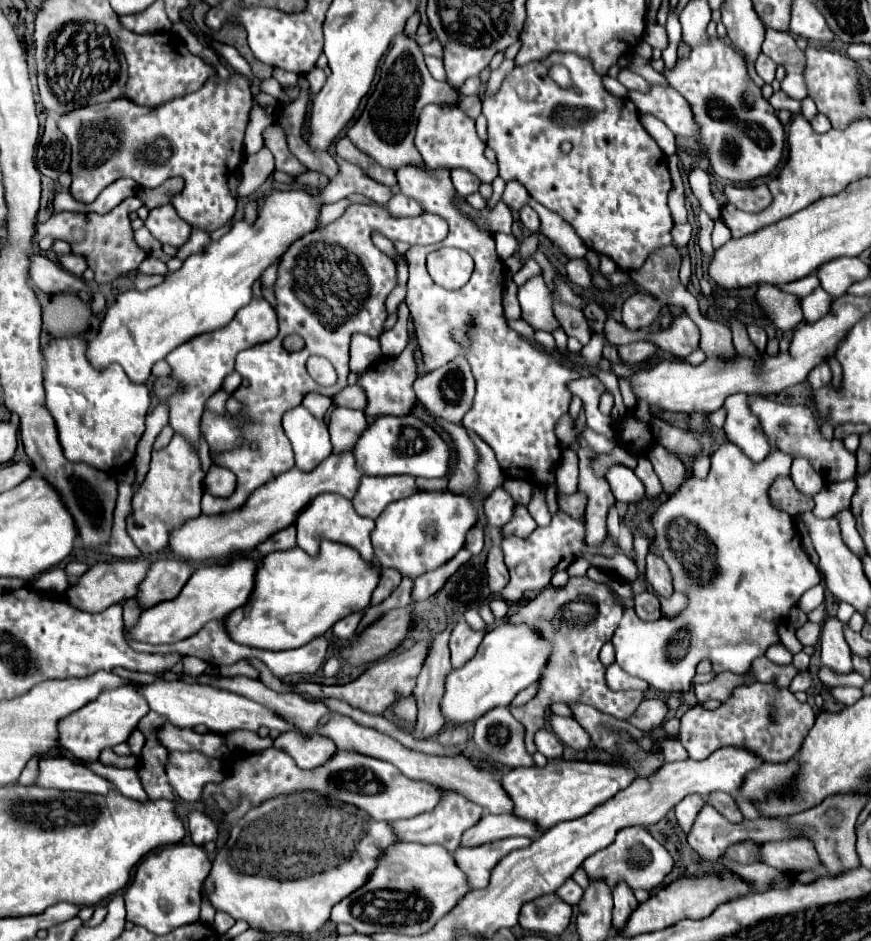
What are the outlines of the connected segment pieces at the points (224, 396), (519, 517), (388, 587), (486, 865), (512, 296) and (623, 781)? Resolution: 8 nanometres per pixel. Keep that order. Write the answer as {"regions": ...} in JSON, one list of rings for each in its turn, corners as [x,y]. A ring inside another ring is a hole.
{"regions":[[[[218,391],[216,395],[212,395],[210,399],[208,399],[208,403],[206,403],[206,409],[210,409],[210,411],[216,411],[216,413],[220,413],[220,411],[226,411],[226,401],[232,397],[232,393],[228,393],[228,391]]],[[[516,507],[516,513],[512,517],[510,523],[506,523],[506,527],[502,529],[504,537],[508,535],[518,535],[518,537],[526,537],[528,533],[532,533],[536,529],[536,521],[530,517],[526,507]]],[[[384,569],[382,571],[382,579],[380,579],[380,585],[374,589],[374,593],[372,593],[372,599],[370,599],[370,605],[378,605],[378,603],[382,603],[386,597],[390,597],[390,593],[400,585],[400,581],[402,581],[402,575],[400,575],[400,571],[396,571],[396,569]]],[[[506,837],[480,847],[460,847],[454,853],[456,865],[468,875],[472,889],[484,889],[490,879],[494,865],[514,849],[528,847],[532,841],[528,837]]],[[[510,283],[504,293],[504,313],[508,319],[520,319],[520,305],[516,299],[516,285]]],[[[554,759],[540,767],[518,767],[506,771],[502,785],[514,801],[514,815],[536,821],[544,831],[568,819],[588,815],[594,807],[612,799],[620,789],[636,779],[636,771],[620,759],[618,763],[592,763],[592,761],[566,761]]]]}

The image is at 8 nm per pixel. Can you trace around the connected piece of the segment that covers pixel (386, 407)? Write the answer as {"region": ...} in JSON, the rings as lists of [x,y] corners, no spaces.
{"region":[[[410,341],[408,349],[404,349],[402,355],[392,357],[392,359],[380,359],[376,365],[368,367],[358,375],[358,385],[366,393],[366,407],[364,413],[368,419],[376,419],[380,415],[410,415],[414,405],[416,405],[416,395],[412,391],[412,383],[418,377],[418,367],[414,359],[414,341]]]}

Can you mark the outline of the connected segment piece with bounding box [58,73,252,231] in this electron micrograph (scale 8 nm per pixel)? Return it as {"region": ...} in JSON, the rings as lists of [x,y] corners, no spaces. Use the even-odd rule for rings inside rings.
{"region":[[[232,73],[228,79],[208,79],[204,87],[192,95],[172,99],[160,107],[144,107],[130,99],[116,99],[100,105],[76,109],[68,115],[58,117],[58,127],[72,145],[72,197],[82,203],[92,203],[104,187],[120,177],[132,177],[142,187],[158,187],[168,177],[184,179],[184,193],[172,197],[172,205],[178,215],[194,227],[214,231],[222,227],[236,211],[236,199],[228,191],[226,175],[236,169],[242,161],[244,131],[250,121],[252,93],[250,81],[244,75]]]}

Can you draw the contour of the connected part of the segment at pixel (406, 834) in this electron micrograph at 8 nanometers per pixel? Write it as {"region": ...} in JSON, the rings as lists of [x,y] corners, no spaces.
{"region":[[[444,791],[444,799],[440,801],[440,805],[430,811],[430,813],[422,813],[418,817],[412,817],[412,819],[406,819],[406,821],[394,821],[392,827],[396,831],[396,835],[400,835],[402,841],[416,841],[416,843],[424,843],[424,845],[430,845],[430,843],[438,843],[438,845],[444,845],[450,853],[454,853],[458,847],[460,847],[460,839],[462,839],[462,833],[470,827],[474,827],[484,809],[478,807],[476,803],[470,803],[468,799],[464,799],[462,795],[456,795],[452,791]]]}

